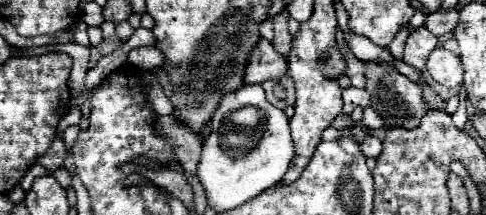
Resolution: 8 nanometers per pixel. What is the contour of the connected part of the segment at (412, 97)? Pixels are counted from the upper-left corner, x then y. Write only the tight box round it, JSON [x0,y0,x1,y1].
[342,61,429,127]

